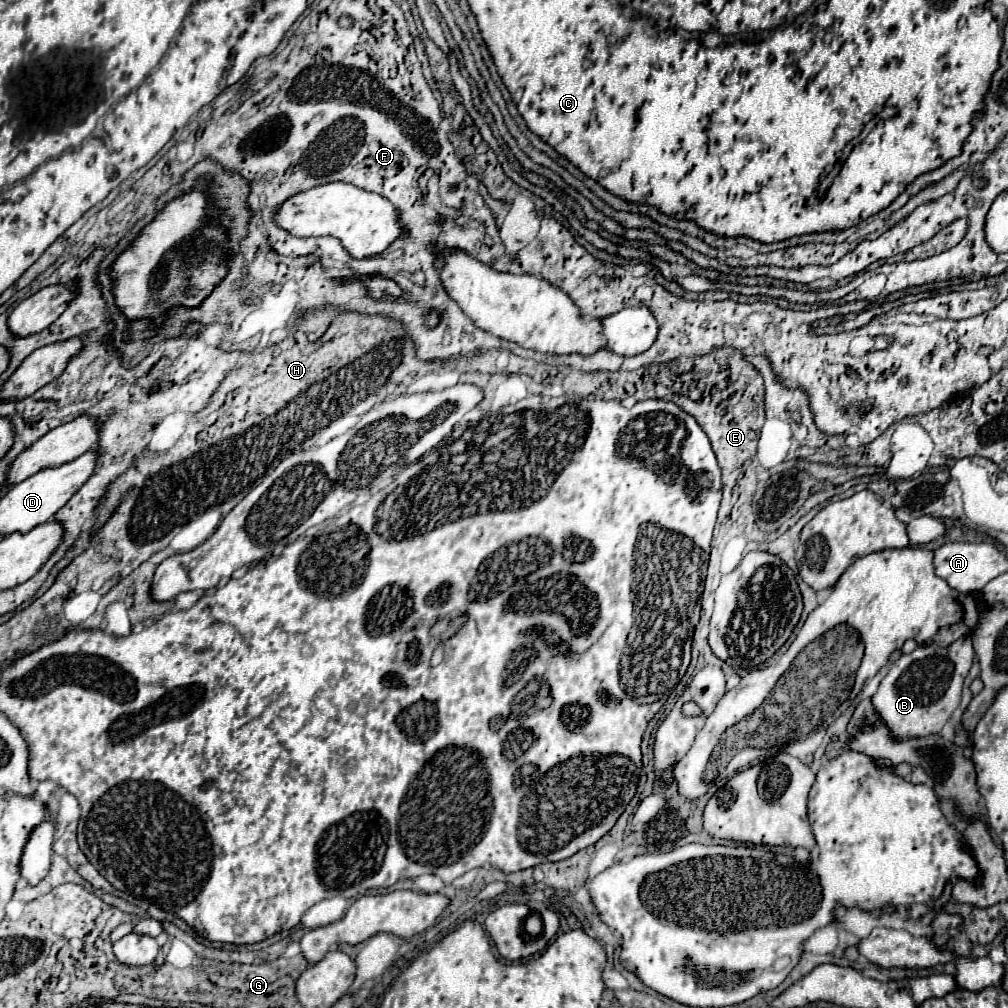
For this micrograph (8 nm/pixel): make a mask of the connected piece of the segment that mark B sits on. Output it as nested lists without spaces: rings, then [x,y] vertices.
[[[962,637],[944,649],[916,647],[910,655],[896,659],[888,667],[874,695],[874,707],[890,727],[892,737],[910,739],[938,733],[960,703],[964,679],[972,661],[974,649],[968,637]]]

